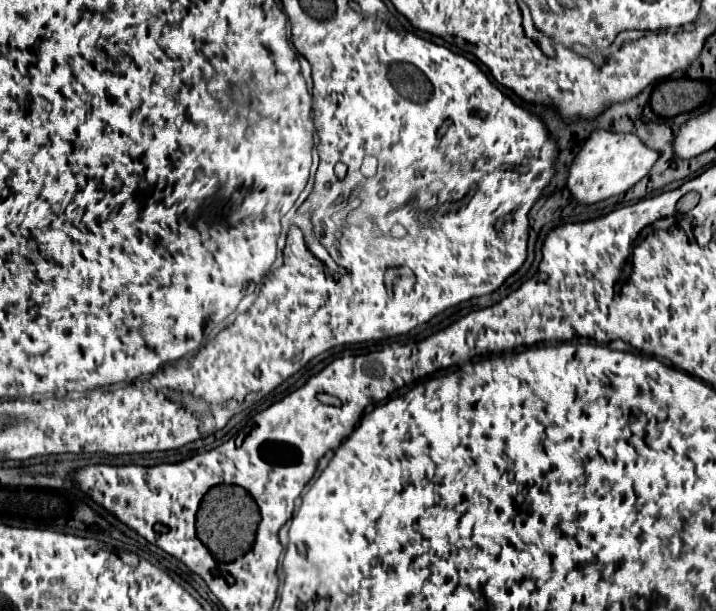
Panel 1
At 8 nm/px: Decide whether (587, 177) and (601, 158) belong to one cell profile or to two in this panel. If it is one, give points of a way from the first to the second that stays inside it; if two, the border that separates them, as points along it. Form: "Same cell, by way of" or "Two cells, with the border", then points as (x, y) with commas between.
Same cell, by way of (587, 164)

